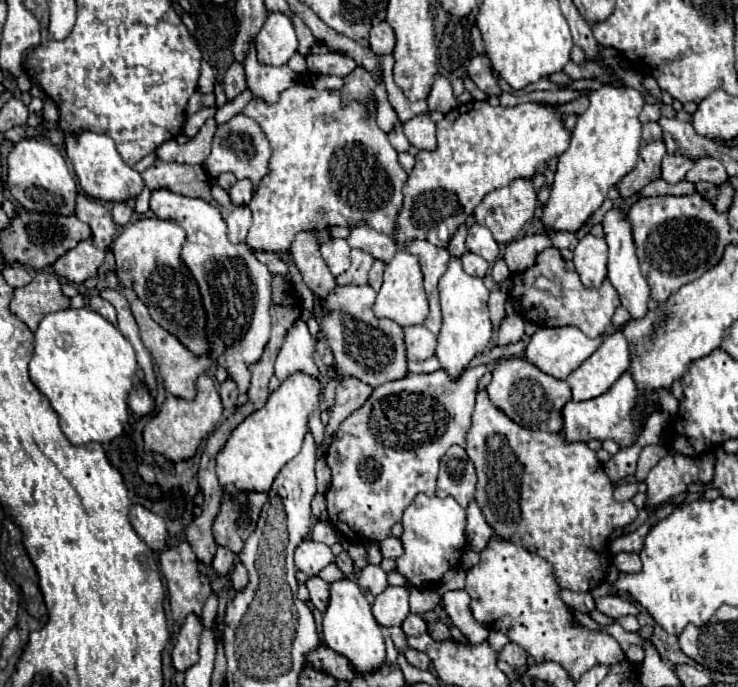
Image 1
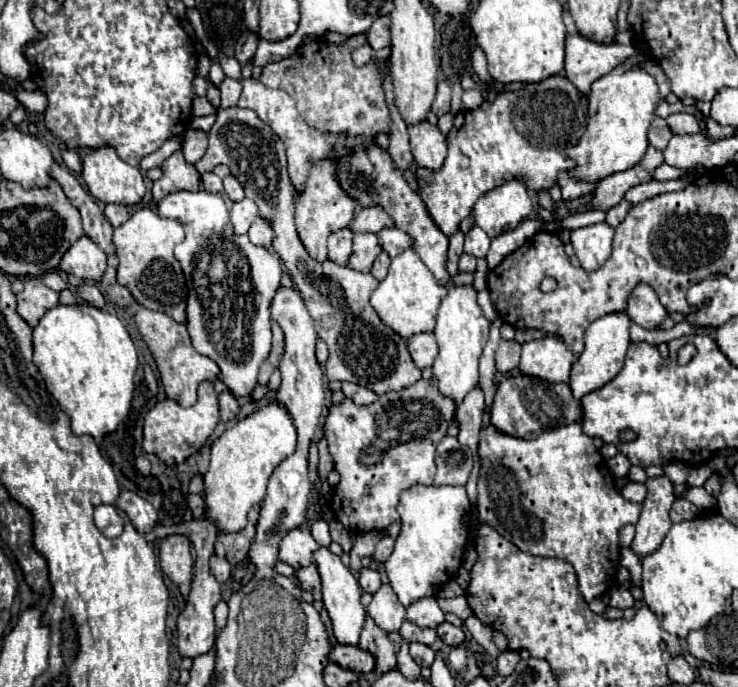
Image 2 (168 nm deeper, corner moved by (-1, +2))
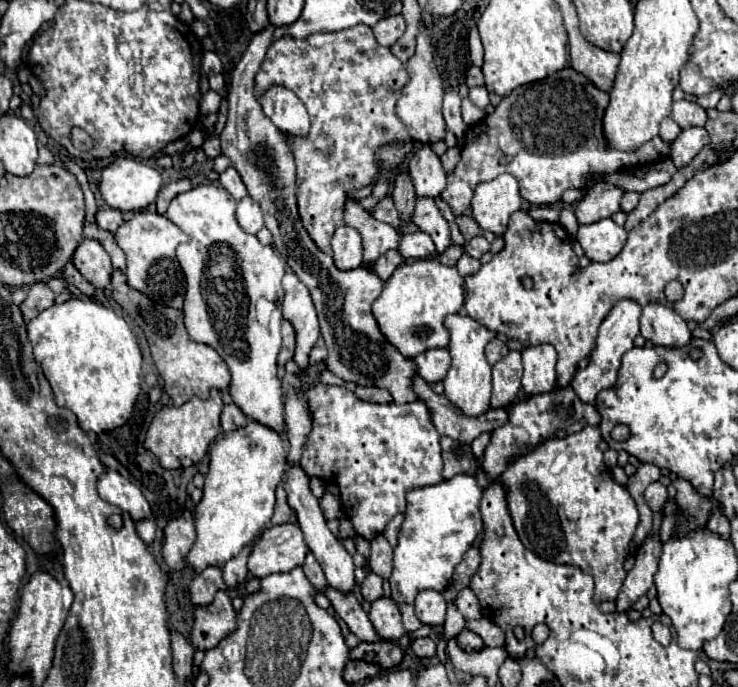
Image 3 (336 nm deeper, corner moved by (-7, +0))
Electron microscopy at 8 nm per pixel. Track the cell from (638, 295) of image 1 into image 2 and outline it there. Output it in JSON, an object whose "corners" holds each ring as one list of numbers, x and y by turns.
{"corners":[[638,284,634,292,630,292,626,314,638,326,654,330,666,318,666,308,660,304,656,292,648,284]]}

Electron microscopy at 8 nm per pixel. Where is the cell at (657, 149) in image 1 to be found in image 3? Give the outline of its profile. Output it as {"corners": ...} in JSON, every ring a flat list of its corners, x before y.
{"corners":[[600,180,586,190,586,196,578,202,574,214,578,224,594,224,620,210,620,198,624,190]]}

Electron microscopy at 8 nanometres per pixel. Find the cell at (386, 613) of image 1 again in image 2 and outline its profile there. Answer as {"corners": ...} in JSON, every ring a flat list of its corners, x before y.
{"corners":[[382,584,382,588,374,594,372,602,368,604,368,616,384,630,394,632,402,626,402,620,406,618,406,606,400,604,398,596,394,596,394,590,390,584]]}

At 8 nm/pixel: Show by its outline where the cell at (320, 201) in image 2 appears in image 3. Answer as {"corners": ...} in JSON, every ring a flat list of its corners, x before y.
{"corners":[[358,24,334,34,310,34,308,38,282,36,270,46,260,68,266,68,266,72,278,72,276,82,288,86,302,100,310,114,308,136,286,134,286,142,296,162,296,200,300,220,316,246,322,252,332,254,330,238,336,226,344,224,344,204,348,194,356,188,368,186,374,178,376,150,386,142,410,138,408,130,394,112,400,92,408,82,406,66,390,52,390,48,384,48,376,42,370,26]]}

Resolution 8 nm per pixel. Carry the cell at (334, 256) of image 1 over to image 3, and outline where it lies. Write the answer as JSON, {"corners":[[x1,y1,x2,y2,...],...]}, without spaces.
{"corners":[[340,226,332,236,332,258,336,268,352,270,362,264,362,238,356,228]]}

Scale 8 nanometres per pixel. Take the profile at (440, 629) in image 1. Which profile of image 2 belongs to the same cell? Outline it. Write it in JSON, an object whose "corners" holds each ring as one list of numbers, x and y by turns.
{"corners":[[442,622,442,624,436,628,436,632,438,632,438,638,440,638,444,644,448,644,448,646,458,646,458,644,464,642,464,632,462,632,462,628,452,626,452,624,448,624,448,622]]}

